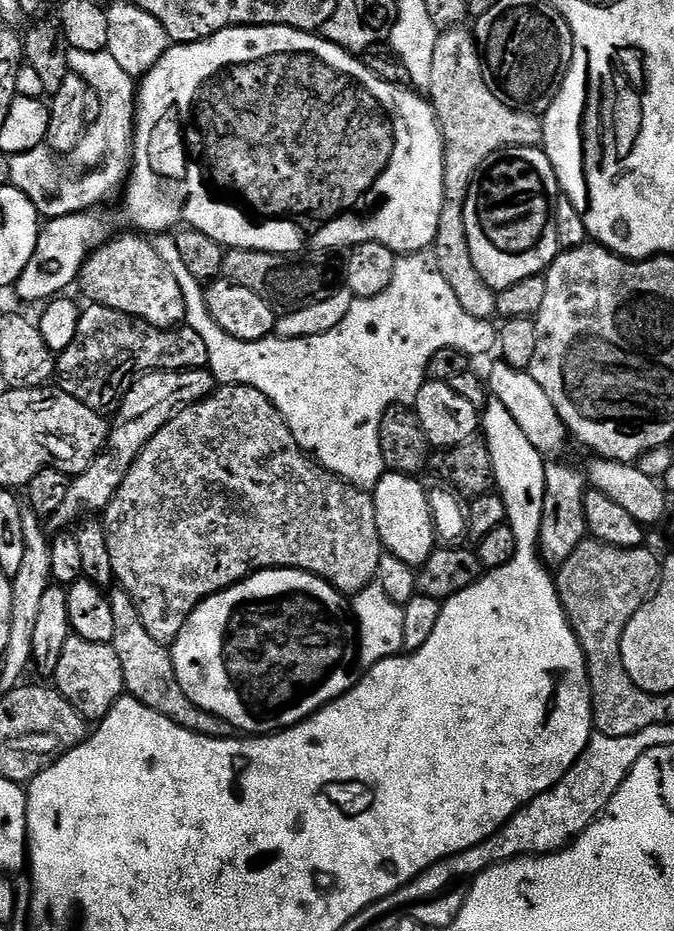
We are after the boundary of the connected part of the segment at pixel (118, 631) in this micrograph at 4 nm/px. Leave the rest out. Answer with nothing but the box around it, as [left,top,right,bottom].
[108,586,234,740]

